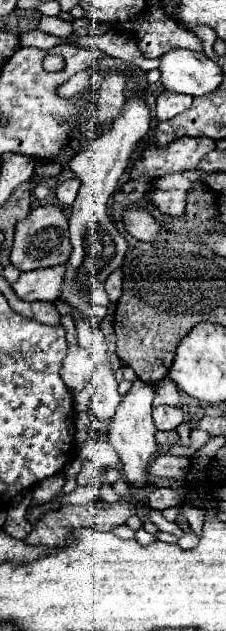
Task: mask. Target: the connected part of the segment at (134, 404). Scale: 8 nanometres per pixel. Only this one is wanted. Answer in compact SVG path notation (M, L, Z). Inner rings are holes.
M135 379L129 393L121 397L121 403L109 423L109 443L121 455L121 463L123 463L123 471L127 475L127 481L135 487L147 485L147 465L151 463L151 459L157 453L157 445L153 439L157 429L151 419L153 395L155 395L153 387L149 387L147 383L141 383L141 379Z

